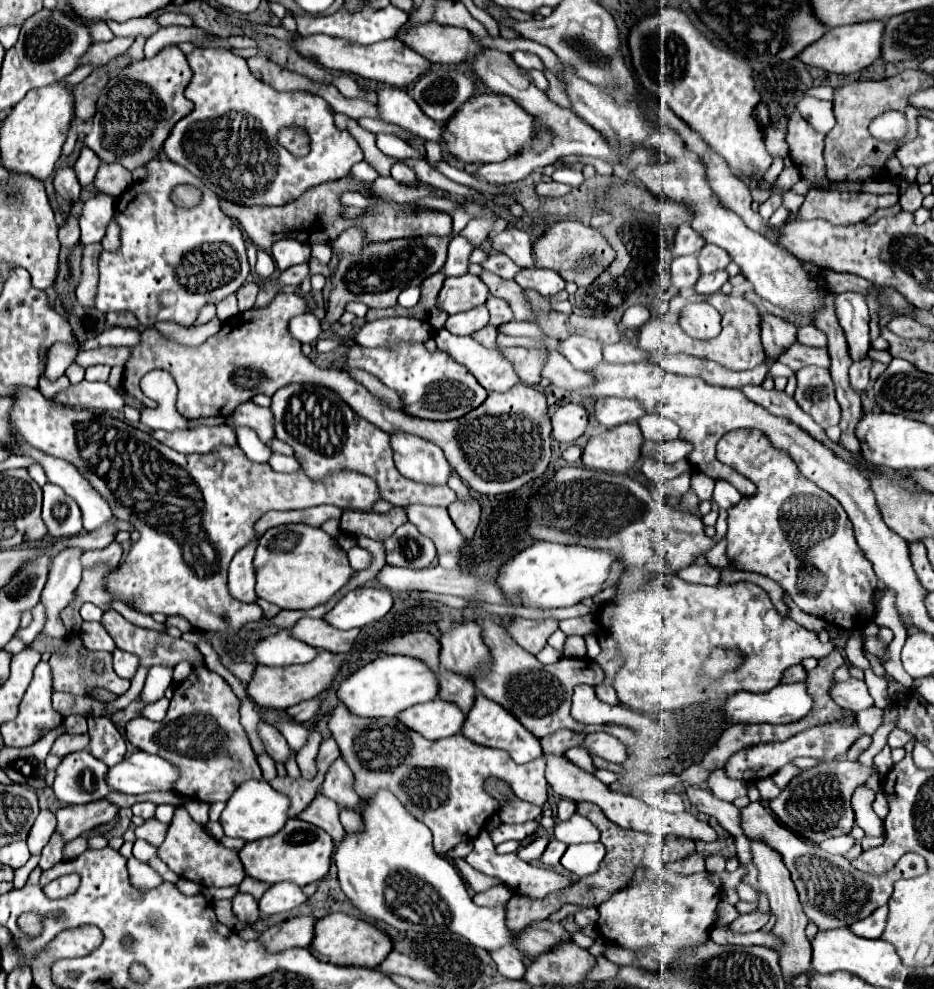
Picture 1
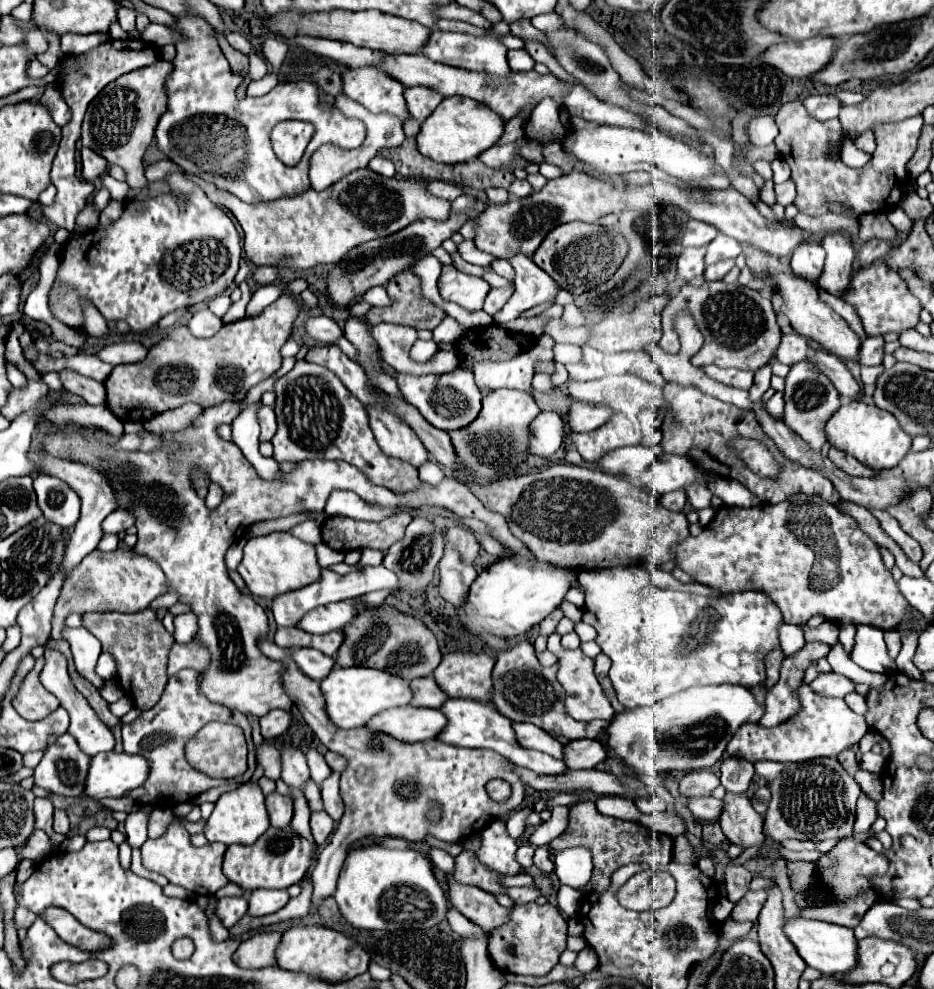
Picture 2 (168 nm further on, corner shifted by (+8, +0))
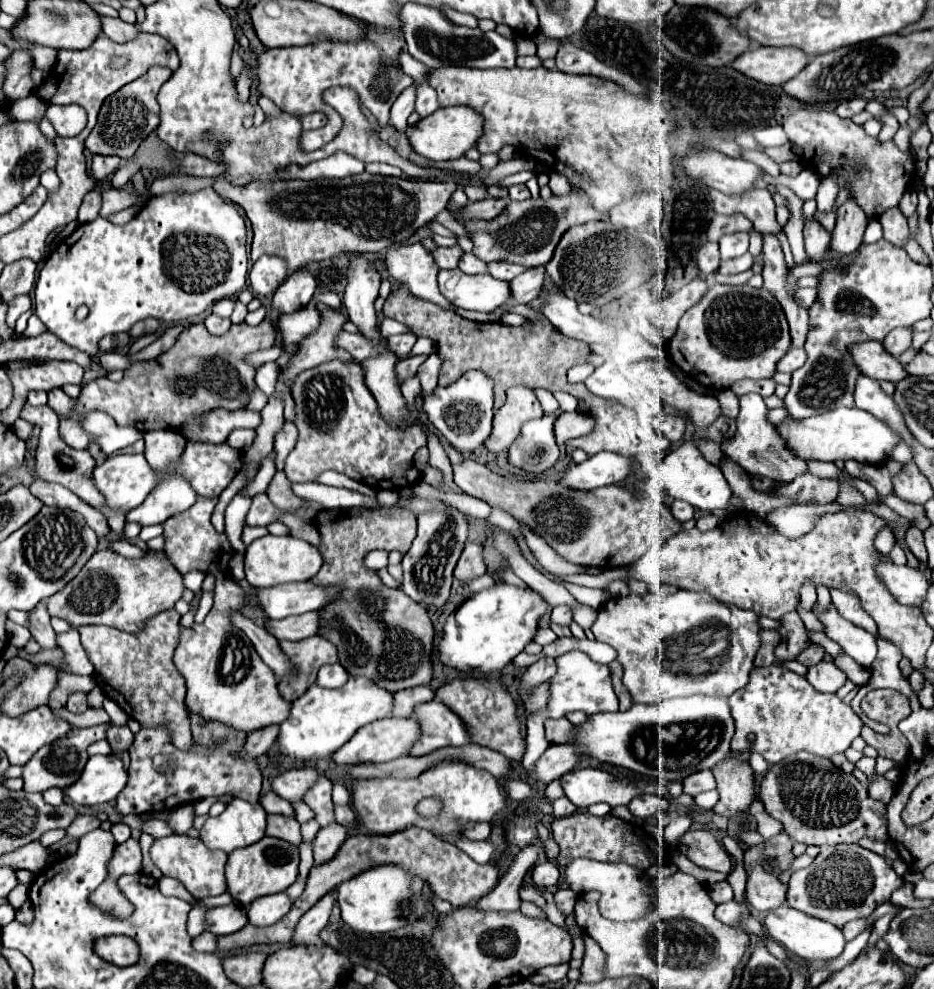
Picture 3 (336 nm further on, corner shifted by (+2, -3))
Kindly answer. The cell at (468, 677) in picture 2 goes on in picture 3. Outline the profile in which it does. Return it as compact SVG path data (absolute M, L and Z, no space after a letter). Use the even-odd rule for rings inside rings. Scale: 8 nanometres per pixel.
M454 679L448 685L442 685L436 691L436 699L444 703L448 709L458 713L462 717L462 723L466 725L466 731L470 731L472 743L478 743L482 747L490 747L508 759L520 761L526 751L526 741L520 735L520 725L516 717L516 705L512 697L506 693L504 685L492 679Z

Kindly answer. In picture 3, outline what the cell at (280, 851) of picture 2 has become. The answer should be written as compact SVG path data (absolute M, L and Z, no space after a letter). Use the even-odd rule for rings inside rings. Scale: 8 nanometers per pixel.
M264 837L258 845L250 845L250 849L236 849L228 855L226 863L226 885L228 893L236 903L248 907L256 897L272 895L286 891L298 877L298 849L282 839Z

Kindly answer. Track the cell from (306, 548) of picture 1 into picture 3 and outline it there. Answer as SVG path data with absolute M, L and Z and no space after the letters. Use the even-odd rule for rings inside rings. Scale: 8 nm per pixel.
M264 535L252 541L246 547L246 555L244 555L244 573L252 587L274 587L280 583L310 581L310 577L314 577L320 571L320 567L322 567L320 551L314 545L302 539L294 539L290 535L282 535L282 537Z

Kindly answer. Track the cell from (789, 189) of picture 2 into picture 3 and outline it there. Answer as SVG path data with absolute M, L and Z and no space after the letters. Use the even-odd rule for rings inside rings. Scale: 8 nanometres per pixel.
M802 169L802 173L798 177L794 177L794 179L784 177L784 175L778 175L776 181L780 185L790 187L802 201L814 199L816 197L816 191L818 191L818 185L820 185L820 177L812 169Z

